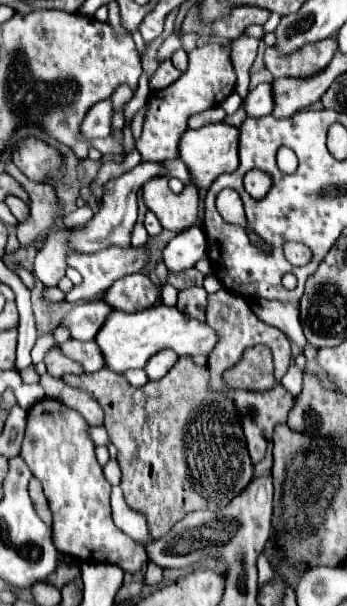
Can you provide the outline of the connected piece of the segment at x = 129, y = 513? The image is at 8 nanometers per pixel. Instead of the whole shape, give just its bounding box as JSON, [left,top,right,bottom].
[111,486,153,546]

